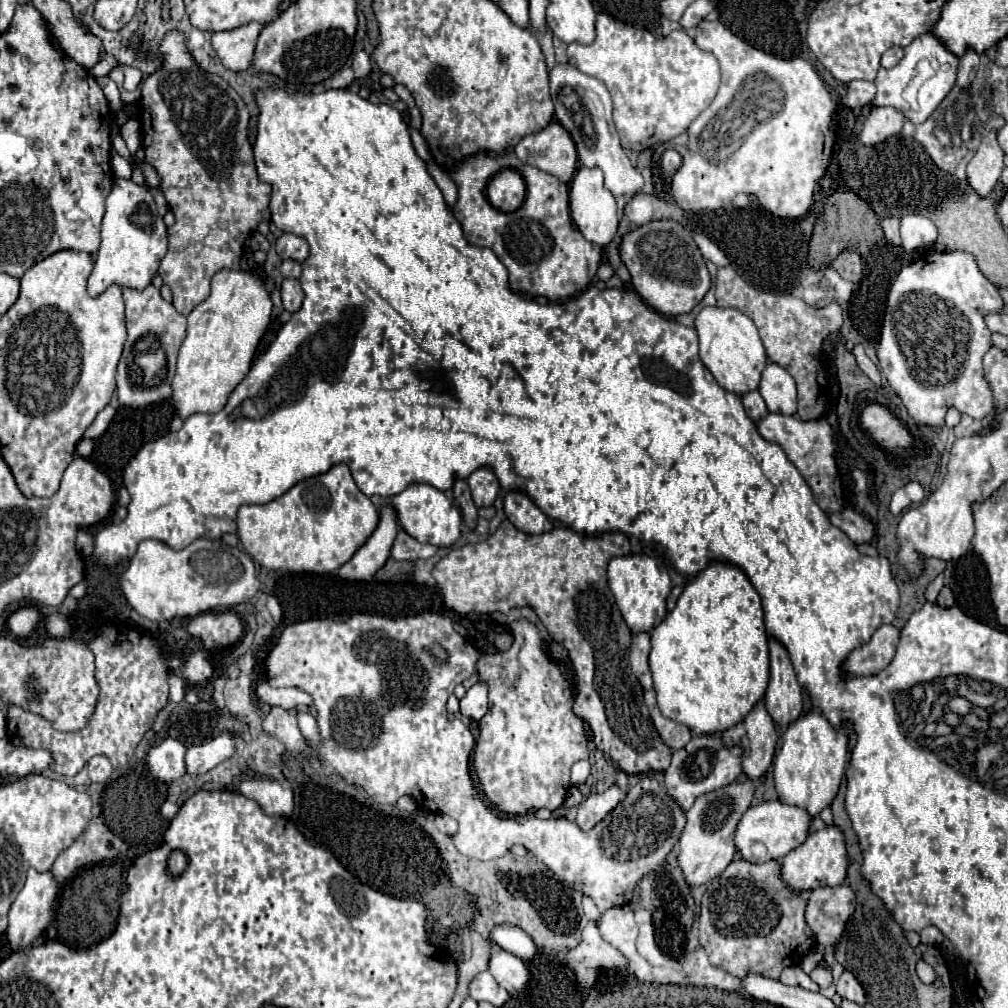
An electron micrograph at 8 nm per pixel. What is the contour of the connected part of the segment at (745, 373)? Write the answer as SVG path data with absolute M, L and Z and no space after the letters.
M705 307L695 319L695 329L699 333L701 361L723 389L735 395L745 395L759 387L761 371L767 365L767 353L755 323L747 315L737 309Z

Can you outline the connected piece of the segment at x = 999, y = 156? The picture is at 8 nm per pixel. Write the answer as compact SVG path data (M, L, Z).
M997 129L987 133L975 157L967 165L967 181L981 195L987 197L999 181L1003 171L1003 149L997 143Z

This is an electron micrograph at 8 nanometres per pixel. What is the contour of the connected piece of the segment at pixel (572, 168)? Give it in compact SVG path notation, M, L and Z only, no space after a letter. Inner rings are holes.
M557 121L543 131L521 139L515 147L515 155L523 159L523 163L531 163L549 175L563 179L563 183L569 183L577 171L575 143Z

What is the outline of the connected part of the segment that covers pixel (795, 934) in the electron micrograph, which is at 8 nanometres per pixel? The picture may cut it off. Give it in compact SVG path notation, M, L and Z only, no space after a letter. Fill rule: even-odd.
M737 857L717 879L707 883L701 899L699 939L713 967L739 979L749 973L779 979L785 967L799 965L815 947L815 937L805 923L807 903L799 893L785 887L779 869L777 861L753 865Z

